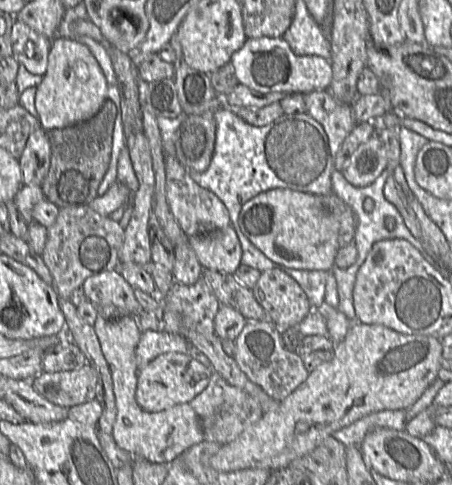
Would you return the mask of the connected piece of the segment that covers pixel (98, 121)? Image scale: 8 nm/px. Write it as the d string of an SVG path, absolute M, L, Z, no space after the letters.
M106 99L100 110L90 119L63 128L45 131L50 143L50 166L40 187L45 199L59 208L88 205L97 197L97 190L109 167L112 135L117 107Z

